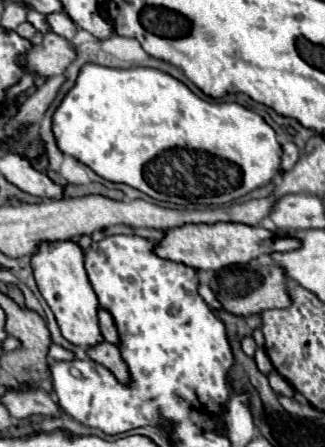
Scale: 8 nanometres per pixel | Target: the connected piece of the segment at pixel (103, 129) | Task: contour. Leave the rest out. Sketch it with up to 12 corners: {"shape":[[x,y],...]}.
{"shape":[[86,63],[64,155],[156,201],[224,205],[276,133],[148,67]]}

